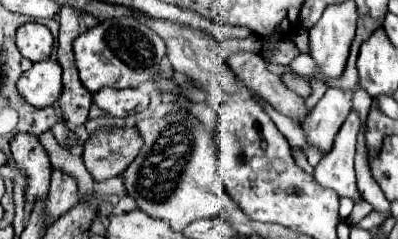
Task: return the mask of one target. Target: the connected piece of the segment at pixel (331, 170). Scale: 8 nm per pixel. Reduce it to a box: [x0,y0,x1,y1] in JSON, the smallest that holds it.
[315,110,363,204]

